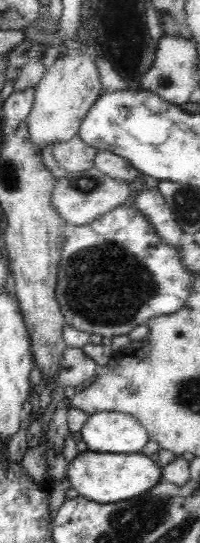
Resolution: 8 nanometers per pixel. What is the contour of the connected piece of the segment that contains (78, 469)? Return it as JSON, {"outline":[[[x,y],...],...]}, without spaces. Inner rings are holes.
{"outline":[[[85,451],[68,465],[66,477],[70,488],[78,491],[82,497],[100,504],[120,502],[146,494],[154,488],[162,478],[162,467],[142,453],[110,454]]]}

